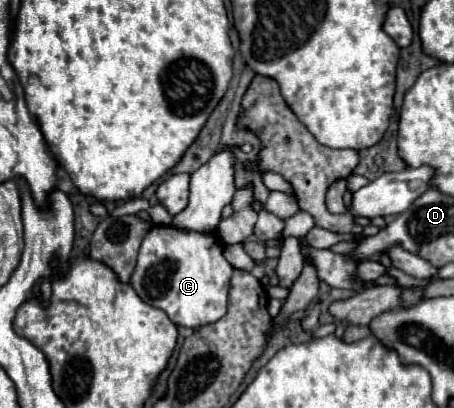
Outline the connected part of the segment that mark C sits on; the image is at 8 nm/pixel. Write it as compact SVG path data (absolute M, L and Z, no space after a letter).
M157 224L145 234L131 284L143 302L167 312L171 322L185 328L201 328L217 322L227 312L227 296L233 266L223 256L219 236L179 230L175 226Z

